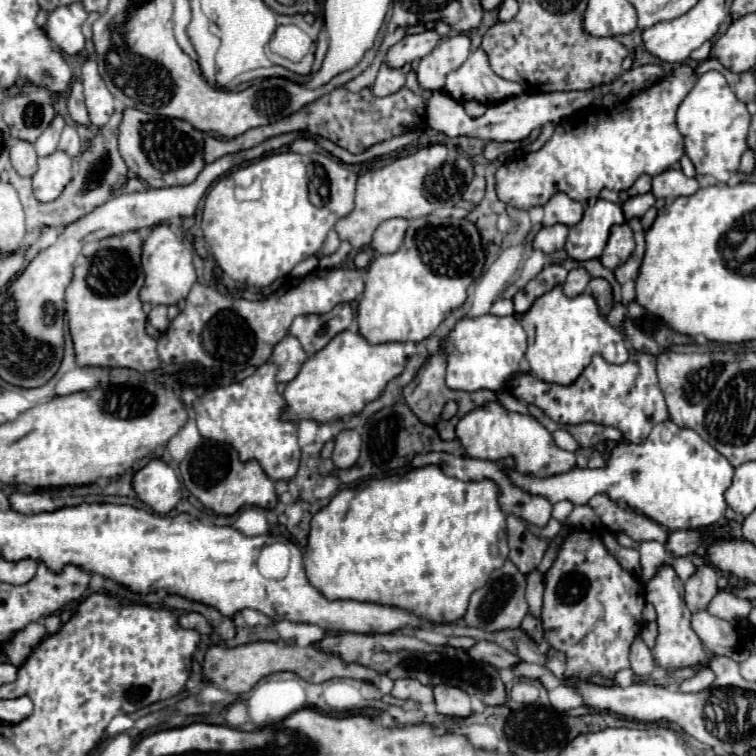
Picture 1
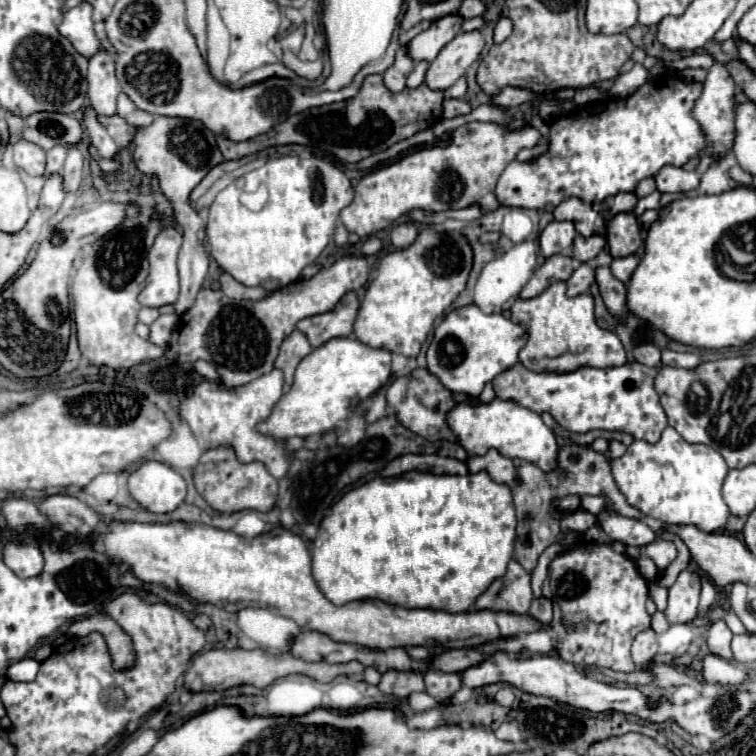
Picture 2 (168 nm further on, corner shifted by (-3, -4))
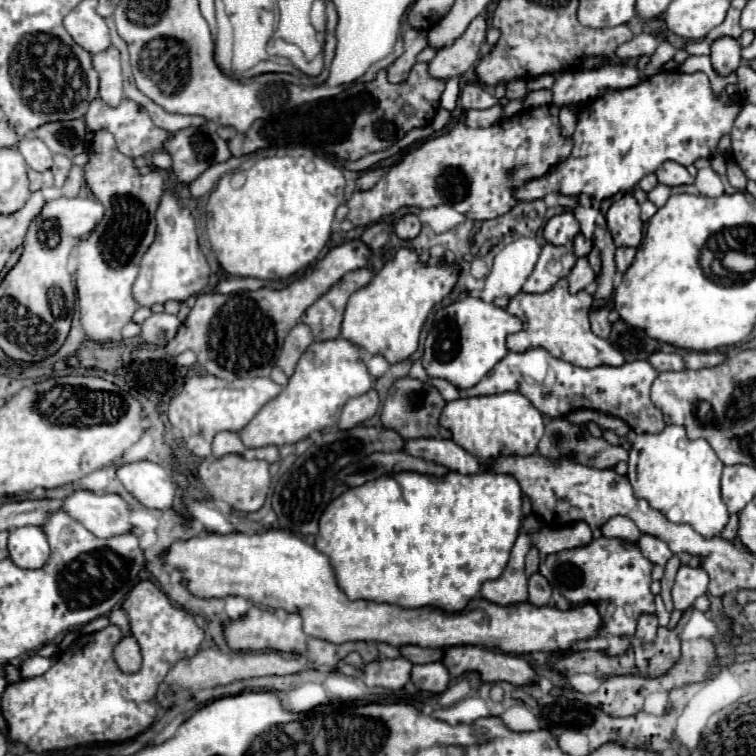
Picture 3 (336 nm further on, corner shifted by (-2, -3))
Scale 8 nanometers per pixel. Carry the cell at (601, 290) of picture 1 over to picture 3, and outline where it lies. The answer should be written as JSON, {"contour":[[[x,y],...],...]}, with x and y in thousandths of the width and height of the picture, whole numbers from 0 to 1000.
{"contour":[[[802,405],[786,407],[786,410],[780,413],[783,439],[786,439],[788,444],[794,444],[794,447],[804,447],[807,437],[810,437],[810,429],[807,429],[807,423],[804,423],[804,415],[807,415],[807,410],[804,410]]]}

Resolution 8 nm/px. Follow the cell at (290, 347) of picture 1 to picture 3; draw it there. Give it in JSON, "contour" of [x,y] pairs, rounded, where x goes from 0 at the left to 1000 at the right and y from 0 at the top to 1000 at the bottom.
{"contour":[[[392,429],[378,450],[376,450],[376,460],[373,460],[373,468],[368,474],[368,487],[376,489],[378,497],[386,497],[389,487],[392,487],[392,479],[397,476],[399,466],[415,452],[415,444],[410,439],[410,434],[405,434],[405,429]]]}

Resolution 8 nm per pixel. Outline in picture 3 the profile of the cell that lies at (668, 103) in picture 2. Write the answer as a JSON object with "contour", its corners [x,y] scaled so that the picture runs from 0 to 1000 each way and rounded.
{"contour":[[[878,93],[836,116],[799,122],[767,146],[754,209],[717,235],[704,235],[680,249],[680,262],[701,267],[733,254],[751,259],[778,257],[786,265],[799,265],[836,251],[881,212],[913,220],[923,209],[942,209],[950,185],[966,177],[976,146],[979,138],[958,140],[955,130],[942,124],[931,95],[905,98],[899,93]]]}

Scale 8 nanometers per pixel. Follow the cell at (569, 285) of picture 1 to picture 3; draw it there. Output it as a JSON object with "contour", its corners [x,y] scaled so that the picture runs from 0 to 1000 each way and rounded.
{"contour":[[[765,341],[762,352],[757,354],[757,360],[751,362],[751,376],[754,376],[754,386],[767,386],[772,384],[778,376],[783,376],[788,370],[786,357],[778,349],[778,341]]]}

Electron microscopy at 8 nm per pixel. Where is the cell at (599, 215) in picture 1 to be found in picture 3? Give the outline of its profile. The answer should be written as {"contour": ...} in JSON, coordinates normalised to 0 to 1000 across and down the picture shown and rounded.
{"contour":[[[765,310],[765,312],[759,315],[759,336],[762,336],[762,339],[778,339],[780,331],[783,331],[783,320],[775,317],[770,310]]]}

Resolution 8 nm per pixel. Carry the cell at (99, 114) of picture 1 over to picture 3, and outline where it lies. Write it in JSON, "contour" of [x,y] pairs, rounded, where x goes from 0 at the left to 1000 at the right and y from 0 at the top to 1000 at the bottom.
{"contour":[[[146,61],[122,74],[124,93],[132,101],[130,130],[143,140],[156,140],[161,135],[161,93],[159,93],[159,69]]]}

